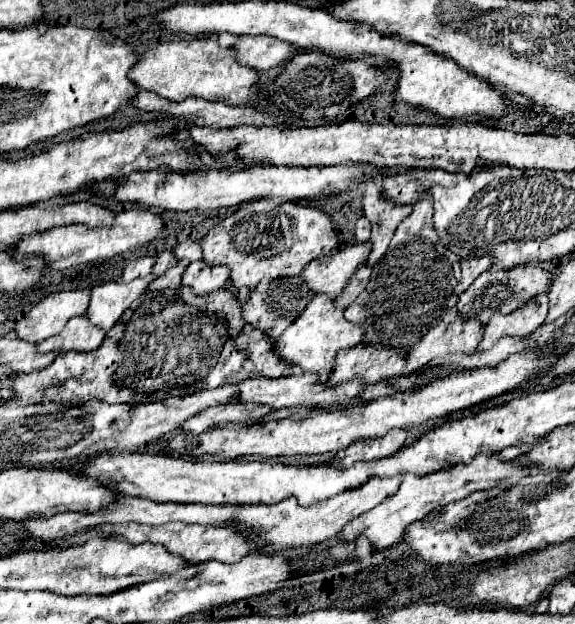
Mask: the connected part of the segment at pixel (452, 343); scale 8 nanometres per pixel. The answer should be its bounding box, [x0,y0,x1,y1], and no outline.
[405,307,483,375]

